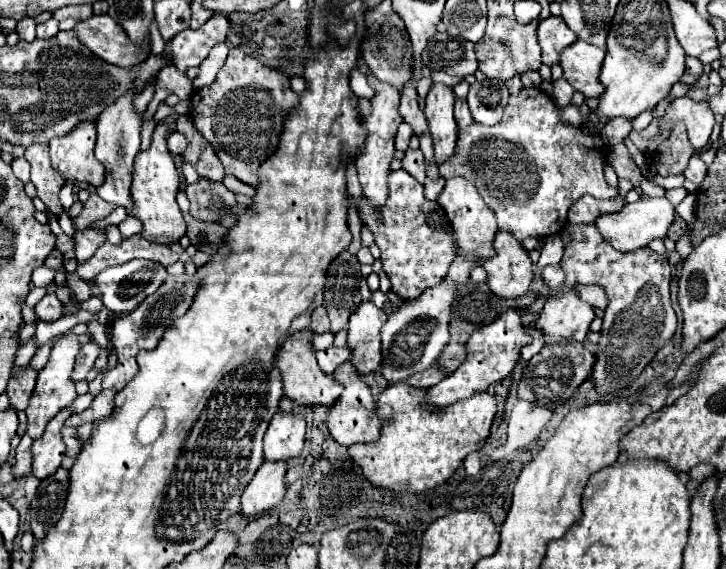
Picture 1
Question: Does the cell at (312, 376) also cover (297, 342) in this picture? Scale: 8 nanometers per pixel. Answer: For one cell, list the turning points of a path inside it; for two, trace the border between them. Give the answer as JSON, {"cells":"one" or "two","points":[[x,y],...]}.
{"cells":"one","points":[[296,364]]}

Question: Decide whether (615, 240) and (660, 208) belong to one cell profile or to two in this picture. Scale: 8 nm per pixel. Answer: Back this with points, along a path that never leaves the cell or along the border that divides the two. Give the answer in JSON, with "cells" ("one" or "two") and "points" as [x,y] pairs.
{"cells":"one","points":[[636,220]]}

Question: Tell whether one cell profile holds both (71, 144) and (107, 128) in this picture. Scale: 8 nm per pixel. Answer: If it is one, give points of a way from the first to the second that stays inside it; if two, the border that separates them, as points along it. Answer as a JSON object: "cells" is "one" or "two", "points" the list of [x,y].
{"cells":"two","points":[[95,123],[97,131],[95,156],[96,159],[100,161],[101,166],[105,167],[105,181],[98,188],[95,188]]}

